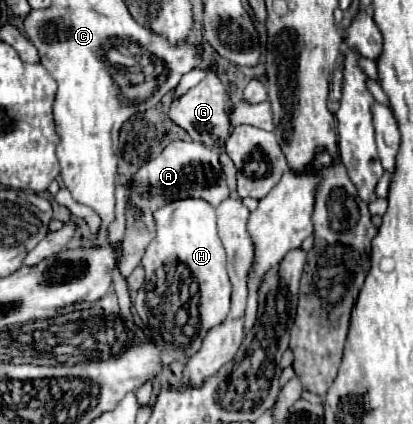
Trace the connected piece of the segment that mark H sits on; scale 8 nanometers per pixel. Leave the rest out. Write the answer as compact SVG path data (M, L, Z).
M185 198L169 202L167 206L155 210L157 234L153 242L147 246L141 266L145 270L143 286L135 298L135 310L139 318L147 324L151 338L155 344L163 344L173 358L179 360L179 350L183 356L191 356L201 348L205 334L221 324L229 312L229 296L231 296L231 282L225 268L225 250L217 236L215 224L215 208L201 198Z

